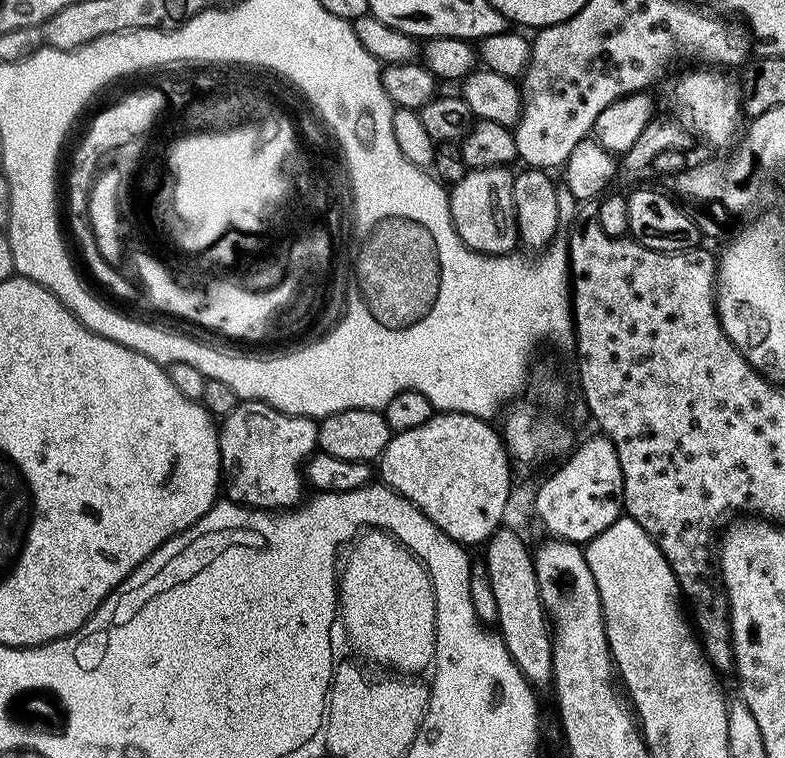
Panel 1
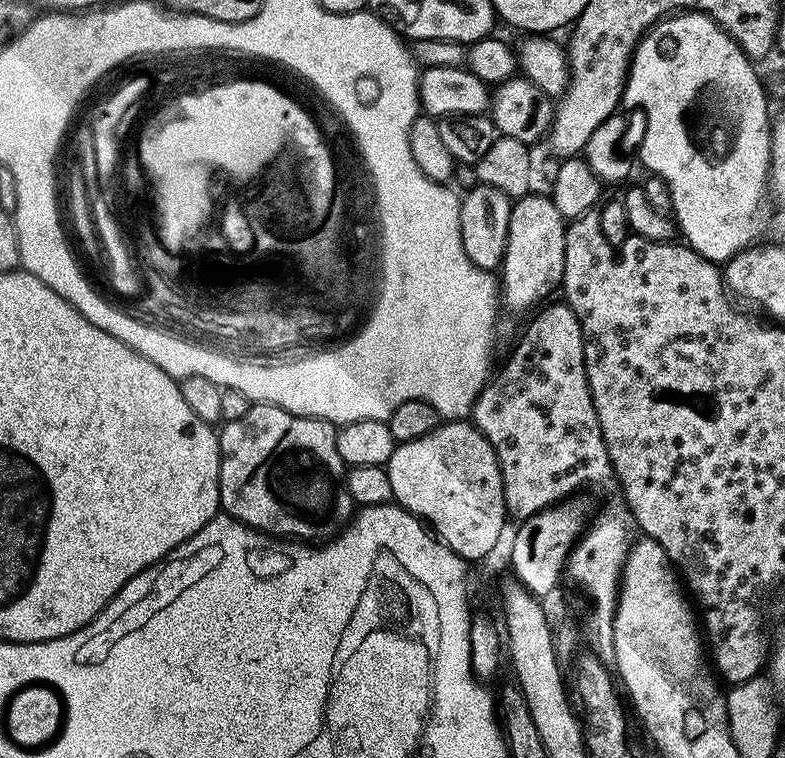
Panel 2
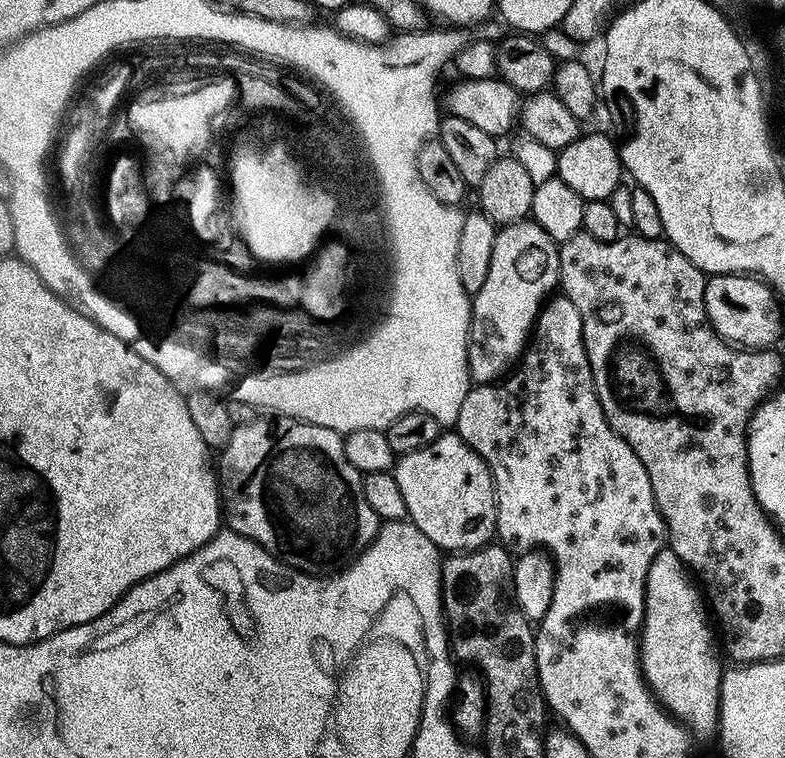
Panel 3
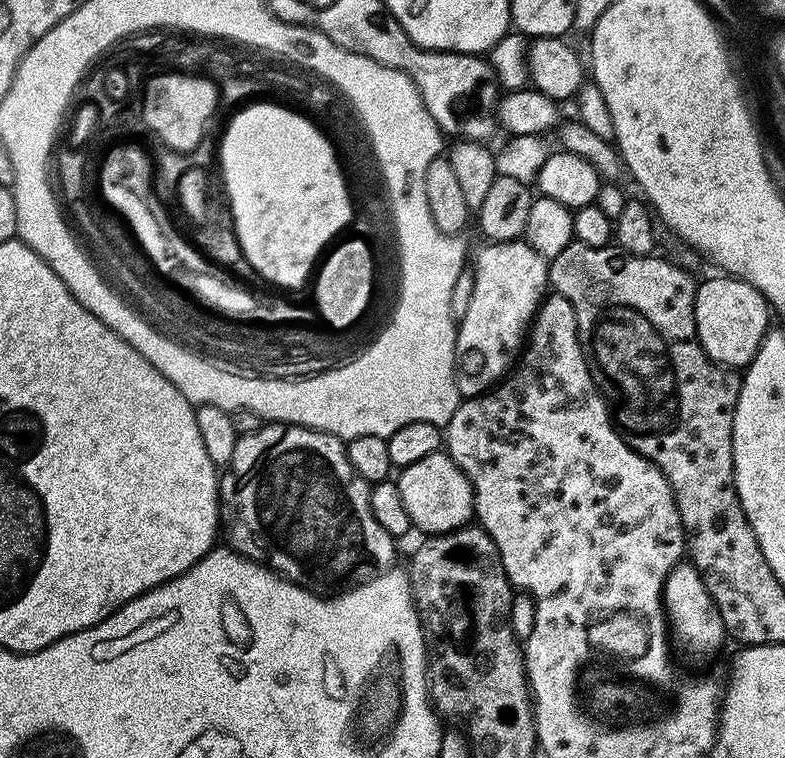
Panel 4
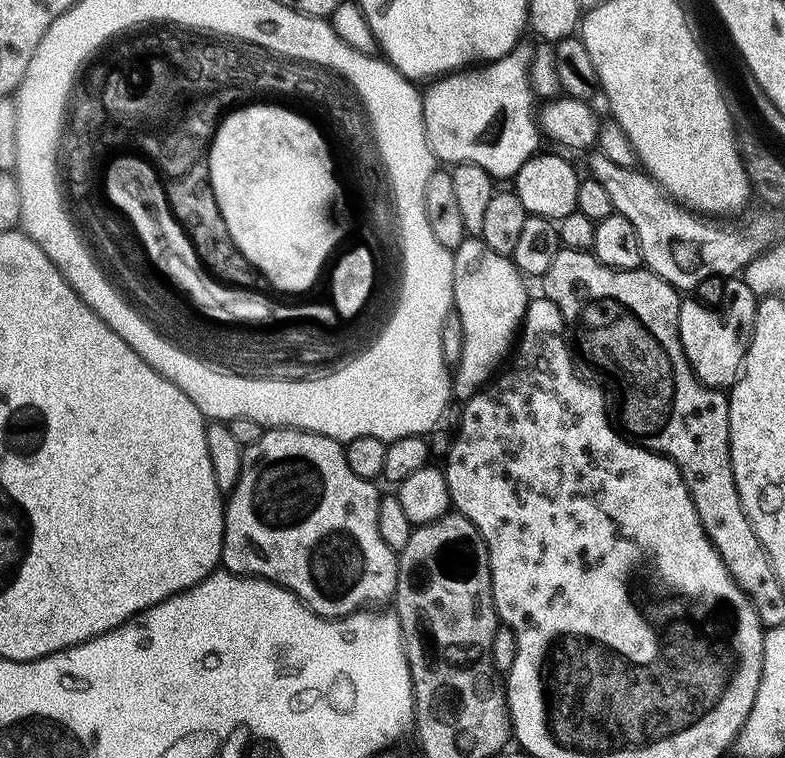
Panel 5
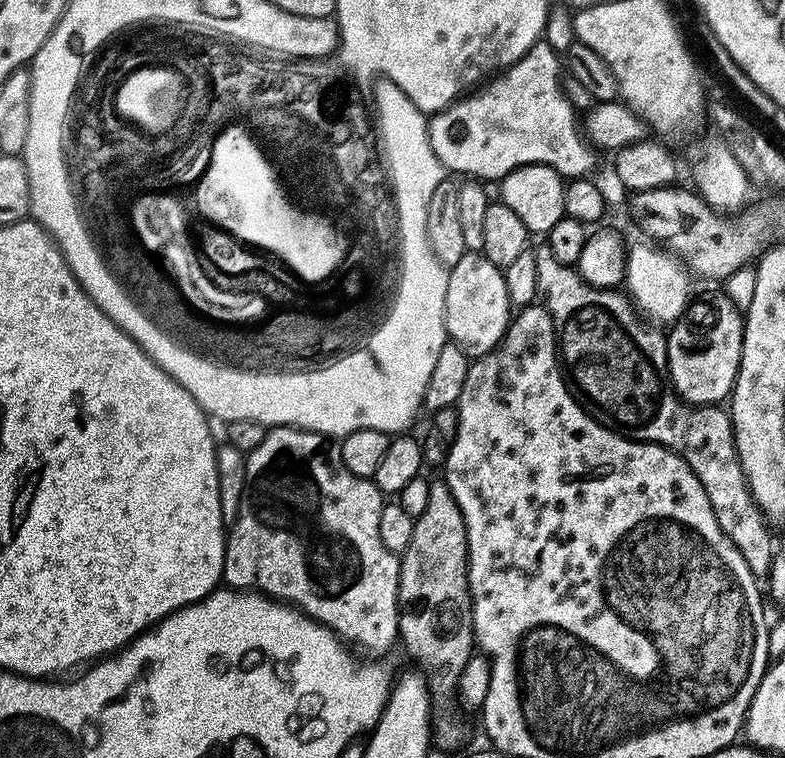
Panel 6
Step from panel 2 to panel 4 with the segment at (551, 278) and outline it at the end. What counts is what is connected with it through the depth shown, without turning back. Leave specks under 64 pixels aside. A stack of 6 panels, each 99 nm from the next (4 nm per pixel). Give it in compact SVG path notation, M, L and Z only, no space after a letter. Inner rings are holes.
M523 239L485 245L477 250L476 265L470 268L474 292L456 334L456 391L464 398L484 395L517 363L526 329L550 288L549 261Z

